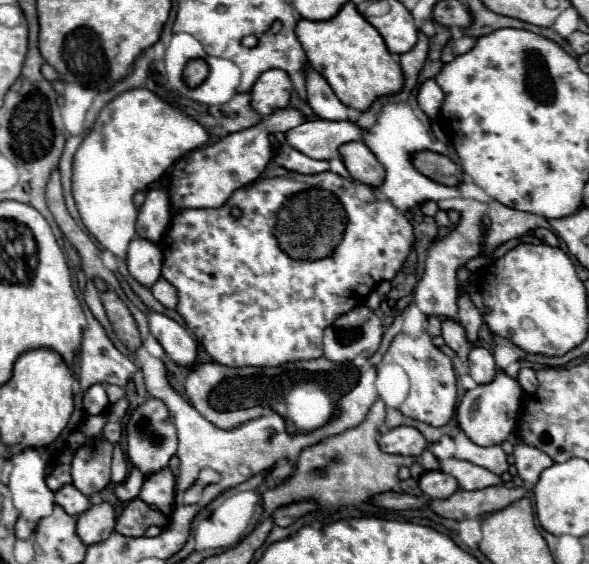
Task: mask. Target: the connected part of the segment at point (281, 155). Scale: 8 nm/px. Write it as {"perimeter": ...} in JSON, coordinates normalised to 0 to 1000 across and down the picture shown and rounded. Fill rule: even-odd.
{"perimeter":[[[480,255],[470,266],[467,291],[480,294],[480,298],[487,298],[494,305],[504,305],[504,309],[542,309],[542,305],[559,301],[559,287],[555,284],[531,284],[531,280],[511,273],[508,266],[494,262],[491,255]]]}

